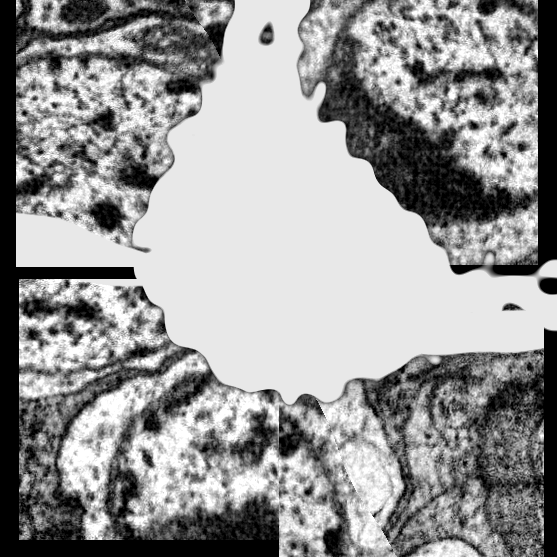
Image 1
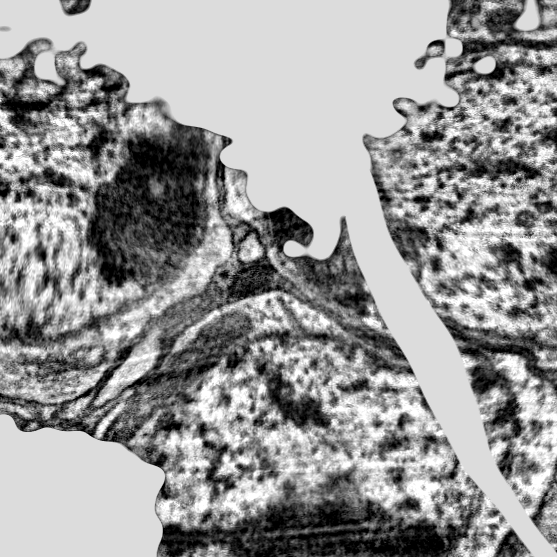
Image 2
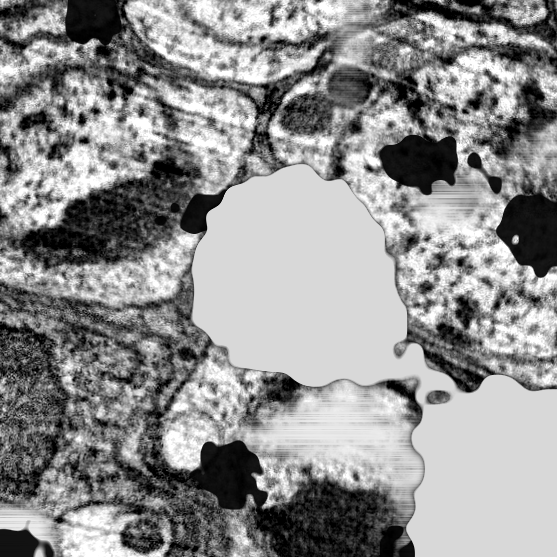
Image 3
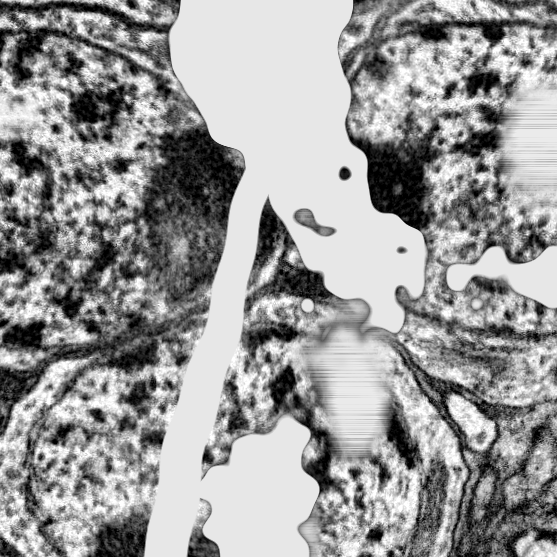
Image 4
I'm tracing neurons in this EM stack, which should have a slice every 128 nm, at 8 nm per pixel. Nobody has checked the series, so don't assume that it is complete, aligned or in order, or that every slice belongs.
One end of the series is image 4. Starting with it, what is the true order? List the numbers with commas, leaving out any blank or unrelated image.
4, 2, 1, 3

